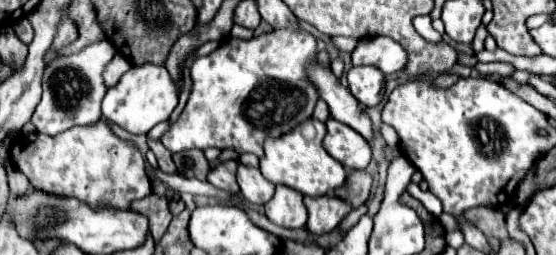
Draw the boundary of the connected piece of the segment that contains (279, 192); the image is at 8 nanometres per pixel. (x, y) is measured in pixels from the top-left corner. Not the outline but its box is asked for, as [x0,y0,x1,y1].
[264,185,308,229]

